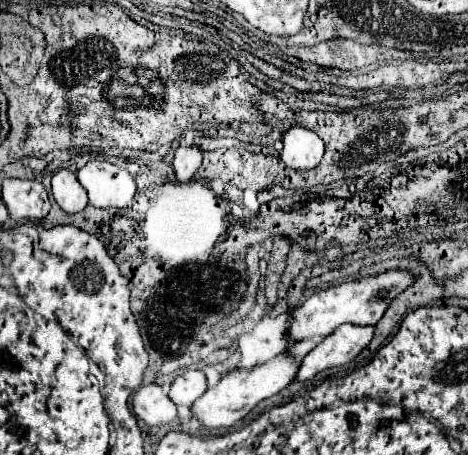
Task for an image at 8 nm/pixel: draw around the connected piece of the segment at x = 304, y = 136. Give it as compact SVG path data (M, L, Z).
M295 126L283 134L283 146L285 148L279 158L293 170L313 170L325 154L323 140L315 132L301 126Z

